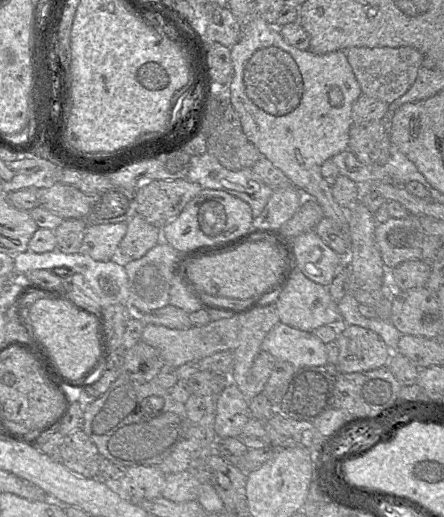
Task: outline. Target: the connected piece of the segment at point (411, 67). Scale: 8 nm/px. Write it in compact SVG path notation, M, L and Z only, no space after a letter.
M351 47L346 56L353 73L360 84L362 94L391 104L404 95L415 82L422 67L424 55L417 49L404 47Z

